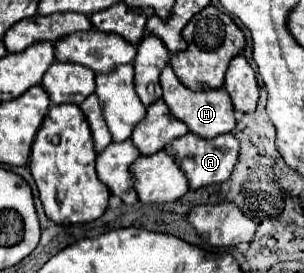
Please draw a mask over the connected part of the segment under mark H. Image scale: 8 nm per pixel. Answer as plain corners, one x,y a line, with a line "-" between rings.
168,65
164,71
162,71
162,77
160,77
160,83
162,83
162,89
164,89
164,95
162,99
166,101
170,113
182,121
190,133
202,137
202,139
214,139
218,135
224,135
224,133
230,133
234,127
236,127
236,119
234,119
234,107
232,107
232,101
230,101
230,95
226,93
226,89
216,89
216,91
202,91
202,93
194,93
190,89
186,89
178,77
174,75
172,67

